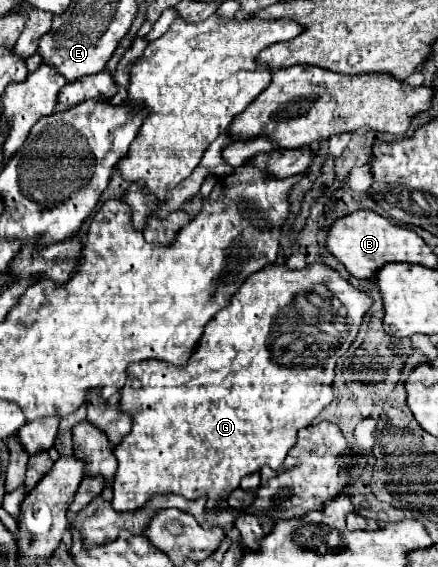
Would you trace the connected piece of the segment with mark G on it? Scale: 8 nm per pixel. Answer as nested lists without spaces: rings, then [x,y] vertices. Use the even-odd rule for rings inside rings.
[[[271,263],[271,265],[263,267],[261,271],[249,275],[245,279],[245,283],[239,287],[239,291],[229,299],[229,305],[225,309],[221,309],[207,323],[203,339],[187,365],[177,367],[177,365],[165,363],[165,361],[133,363],[133,367],[129,367],[129,379],[132,385],[121,389],[121,409],[129,411],[133,415],[133,429],[129,435],[125,435],[125,439],[119,445],[115,445],[115,457],[119,461],[119,467],[113,477],[113,485],[111,485],[113,487],[113,501],[111,501],[113,509],[115,511],[135,511],[137,507],[143,507],[153,495],[159,495],[159,493],[175,493],[175,495],[183,495],[185,499],[199,499],[201,495],[205,495],[207,507],[217,507],[227,499],[227,495],[233,489],[239,487],[239,481],[245,475],[259,471],[263,465],[269,465],[271,469],[279,469],[283,465],[287,451],[295,445],[297,431],[301,427],[311,425],[313,419],[335,399],[333,377],[335,377],[337,359],[343,357],[347,353],[347,349],[351,347],[351,343],[355,341],[355,337],[359,333],[359,325],[371,305],[373,305],[373,299],[367,293],[355,289],[349,281],[345,281],[339,275],[339,271],[331,269],[329,265],[313,263],[303,269],[289,269],[287,265]],[[311,295],[323,295],[323,299],[331,297],[331,305],[327,303],[327,305],[319,307],[319,303],[315,303],[311,299]]]

